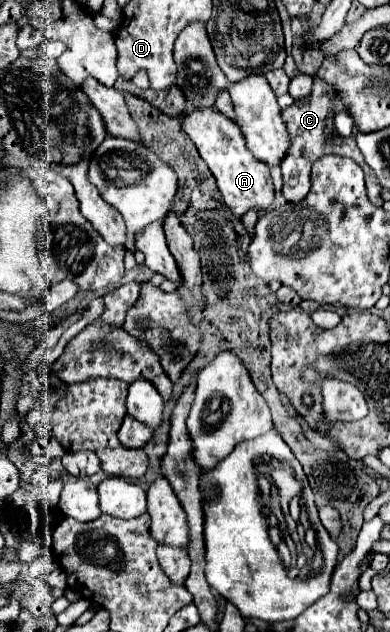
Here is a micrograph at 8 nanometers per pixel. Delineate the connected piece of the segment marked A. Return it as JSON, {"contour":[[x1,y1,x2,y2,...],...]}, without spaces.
{"contour":[[192,105,192,109,182,113,178,121,182,129,188,133,188,137,194,141,200,157,210,167,212,175,216,177,224,203,232,209,236,217,242,217,252,207,258,207,260,211,270,207,274,199,274,185,270,171,266,163,254,159,254,155,250,155,250,151,244,147,244,137,232,119,222,115,216,107,200,109]]}

